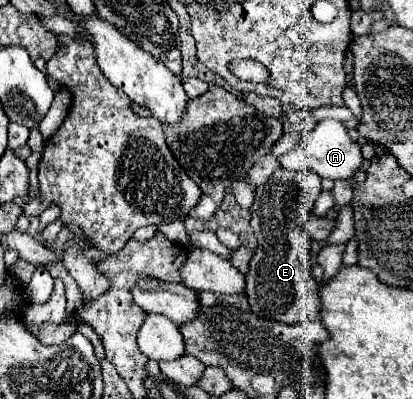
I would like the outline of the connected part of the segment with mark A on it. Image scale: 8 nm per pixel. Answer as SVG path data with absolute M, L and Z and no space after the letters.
M321 120L311 134L307 134L289 154L283 154L279 158L281 168L285 170L313 170L321 178L331 178L331 180L349 180L355 178L355 172L363 164L361 156L361 146L349 138L347 128L337 122L337 120Z

